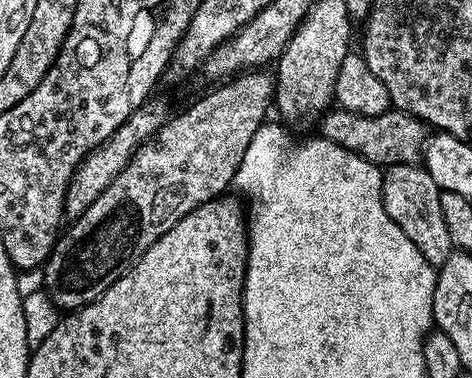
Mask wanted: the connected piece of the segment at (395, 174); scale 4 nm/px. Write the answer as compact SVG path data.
M393 164L383 173L382 198L386 214L422 250L422 258L434 266L442 265L454 251L450 242L450 230L446 230L446 218L442 218L441 188L430 178L428 169L420 164Z

